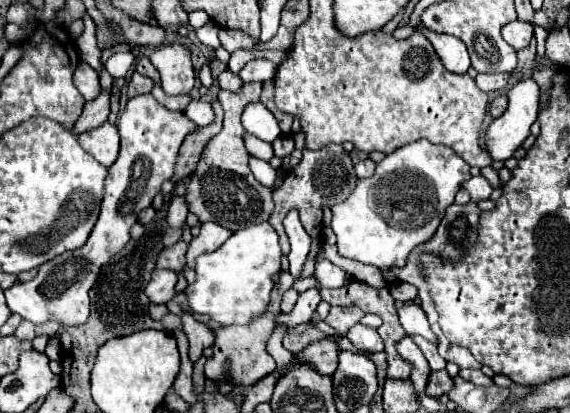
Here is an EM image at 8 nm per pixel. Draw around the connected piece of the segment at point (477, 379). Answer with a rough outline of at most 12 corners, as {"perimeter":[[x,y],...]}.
{"perimeter":[[460,370],[458,376],[474,386],[490,386],[492,378],[480,370]]}

